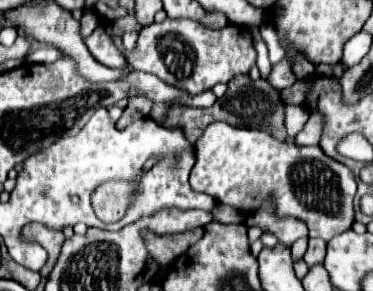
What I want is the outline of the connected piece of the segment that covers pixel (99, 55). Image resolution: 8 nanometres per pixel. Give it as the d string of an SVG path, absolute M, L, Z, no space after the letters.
M99 24L95 28L95 32L85 42L87 42L87 48L91 50L93 58L97 62L103 62L103 66L111 66L111 68L125 68L127 66L127 58L115 46L115 42L105 26Z

